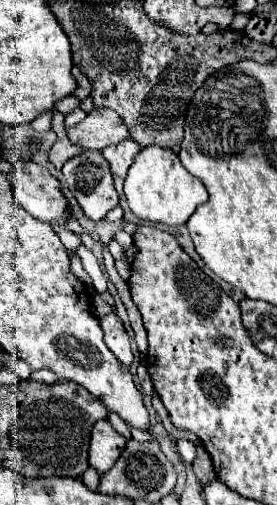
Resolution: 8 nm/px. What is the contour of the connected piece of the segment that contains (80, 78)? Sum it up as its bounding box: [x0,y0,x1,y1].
[72,67,92,99]

